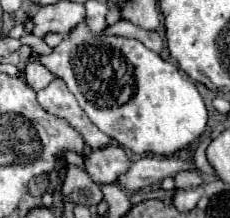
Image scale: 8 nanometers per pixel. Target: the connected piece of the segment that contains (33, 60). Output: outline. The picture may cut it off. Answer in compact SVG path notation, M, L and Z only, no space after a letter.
M31 53L31 55L27 57L27 63L25 63L25 79L27 79L27 83L29 83L31 87L35 87L35 89L47 85L47 83L53 79L51 71L49 71L45 65L41 65L37 53Z

